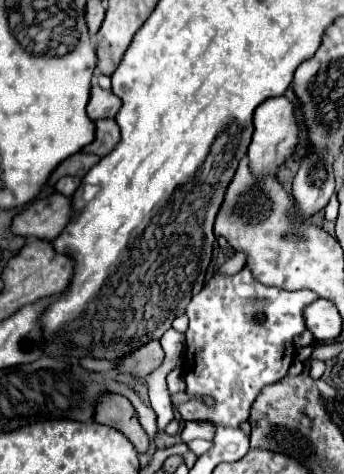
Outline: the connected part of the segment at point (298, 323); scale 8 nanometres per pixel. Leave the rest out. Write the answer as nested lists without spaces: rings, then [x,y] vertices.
[[[243,267],[235,275],[217,273],[187,305],[189,329],[185,333],[187,343],[181,363],[181,371],[187,383],[187,393],[209,395],[215,399],[215,405],[207,407],[201,401],[187,401],[177,407],[181,417],[187,421],[209,421],[209,423],[221,423],[233,427],[239,427],[241,421],[249,419],[249,409],[255,397],[261,393],[261,389],[287,375],[287,369],[291,367],[295,357],[293,337],[305,331],[303,309],[317,299],[319,295],[313,291],[283,291],[277,287],[261,285],[257,279],[253,279],[249,267]]]

